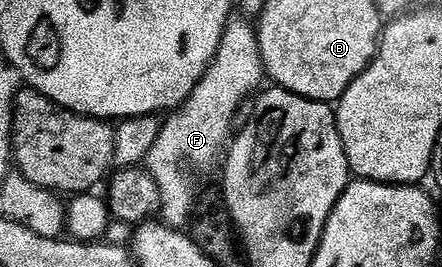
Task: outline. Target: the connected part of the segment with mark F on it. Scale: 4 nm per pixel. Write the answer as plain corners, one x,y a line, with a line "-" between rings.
245,18
229,19
225,23
219,50
215,50
215,58
189,97
164,117
159,138
155,138
155,146
151,146
151,154
147,154
143,165
151,178
155,178
155,186
159,186
159,216
169,227
181,230
192,220
199,200
193,189
197,184
193,175
209,172
216,164
218,167
231,140
232,119
236,111
262,87
261,80
265,79
263,54
259,50
254,25

